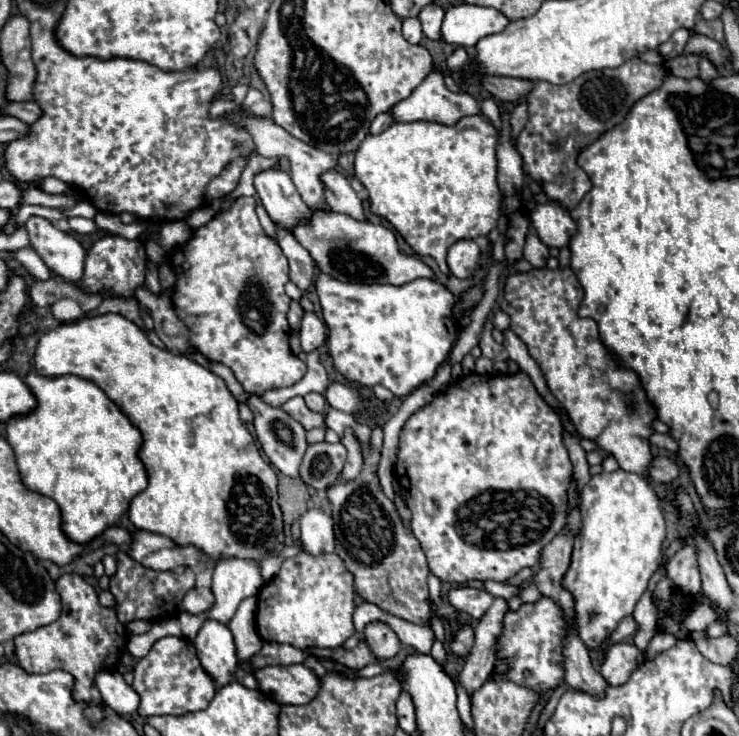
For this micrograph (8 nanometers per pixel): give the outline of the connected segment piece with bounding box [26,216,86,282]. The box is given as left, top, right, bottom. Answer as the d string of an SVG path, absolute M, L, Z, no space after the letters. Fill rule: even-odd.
M30 216L26 220L26 230L30 246L52 272L68 282L78 282L82 278L86 252L74 236L58 230L52 222L40 216Z

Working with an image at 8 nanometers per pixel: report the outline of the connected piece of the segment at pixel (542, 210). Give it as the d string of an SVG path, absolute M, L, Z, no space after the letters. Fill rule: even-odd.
M556 202L538 204L534 208L534 214L530 214L530 222L538 238L550 248L568 246L570 238L576 234L576 222Z

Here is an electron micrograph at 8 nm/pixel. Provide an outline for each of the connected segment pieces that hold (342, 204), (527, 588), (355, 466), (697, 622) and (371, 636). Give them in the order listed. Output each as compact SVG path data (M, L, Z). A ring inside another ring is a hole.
M330 170L330 174L322 176L322 182L326 184L326 202L332 212L348 214L354 220L366 220L362 200L352 190L346 176L342 176L336 170Z
M526 580L524 584L522 584L522 602L524 604L528 604L528 602L536 602L536 600L540 600L542 598L542 594L532 586L532 582L530 580Z
M346 428L344 438L342 438L342 444L348 448L348 460L344 464L342 478L344 480L354 480L360 474L360 470L362 470L362 450L360 450L356 438L354 438L352 428Z
M696 602L696 606L694 606L694 610L692 610L692 616L684 622L684 626L688 628L688 630L704 630L710 622L714 622L718 618L718 614L716 614L716 610L708 604L708 602Z
M384 622L366 624L364 638L366 638L366 642L376 658L394 658L402 648L394 630Z

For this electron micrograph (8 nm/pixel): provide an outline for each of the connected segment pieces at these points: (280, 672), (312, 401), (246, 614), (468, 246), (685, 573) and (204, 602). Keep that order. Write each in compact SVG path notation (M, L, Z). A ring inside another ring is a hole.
M302 664L294 666L266 666L262 670L254 672L260 690L268 696L274 698L280 706L286 704L308 704L316 698L320 692L320 680L314 676L312 670L304 668Z
M306 394L304 402L314 412L324 412L324 408L326 408L326 398L322 394Z
M246 598L230 620L230 632L234 634L240 662L246 662L246 658L252 658L260 650L260 638L254 626L254 610L256 598Z
M460 240L448 250L448 268L456 278L470 278L480 264L480 248L474 240Z
M688 544L680 552L676 552L674 558L668 560L666 572L680 592L696 596L700 592L700 570L694 544Z
M192 588L182 598L182 608L190 614L206 612L212 604L214 604L214 596L212 596L210 588Z

